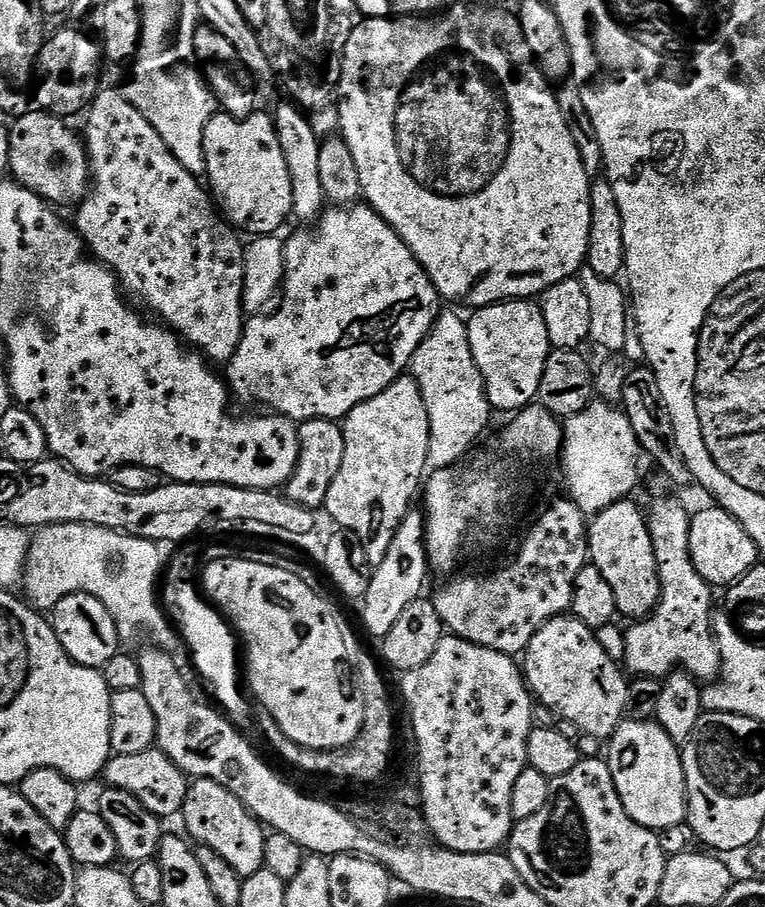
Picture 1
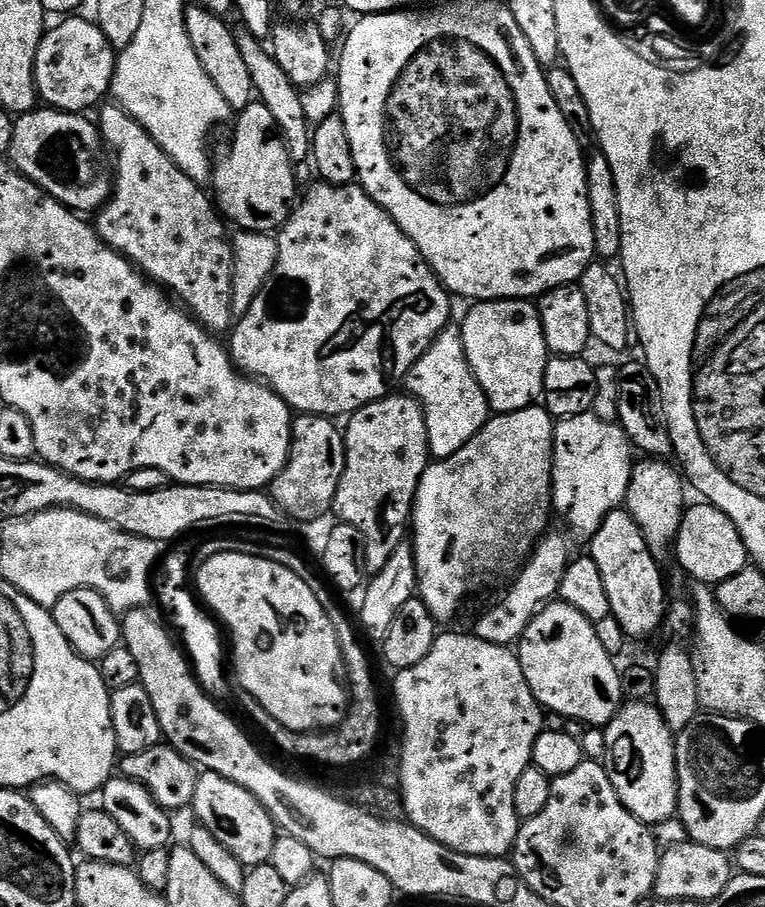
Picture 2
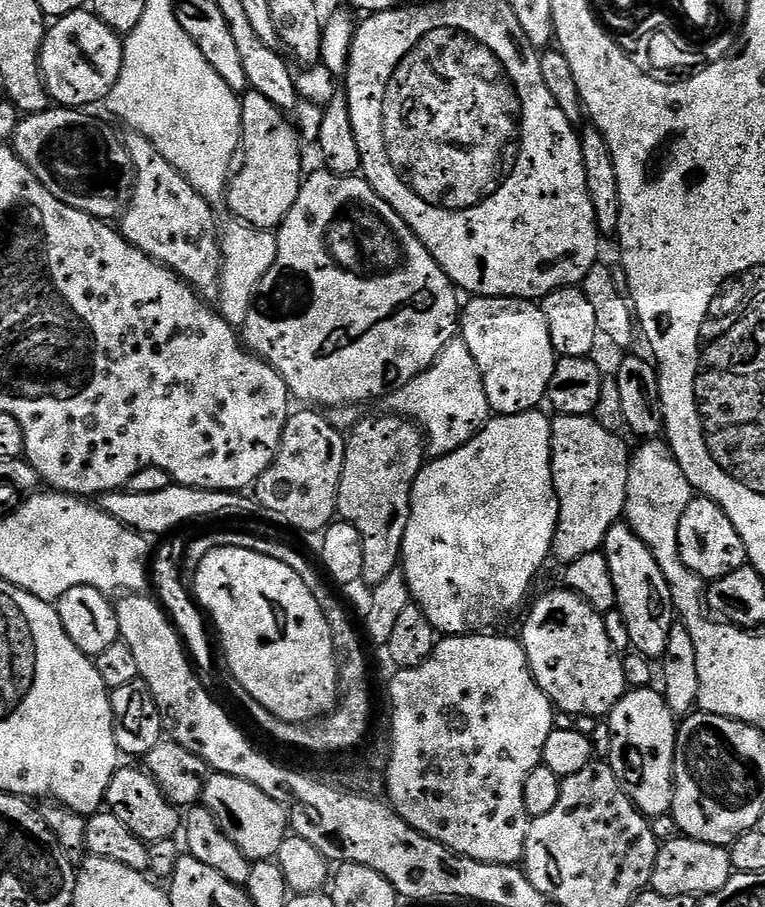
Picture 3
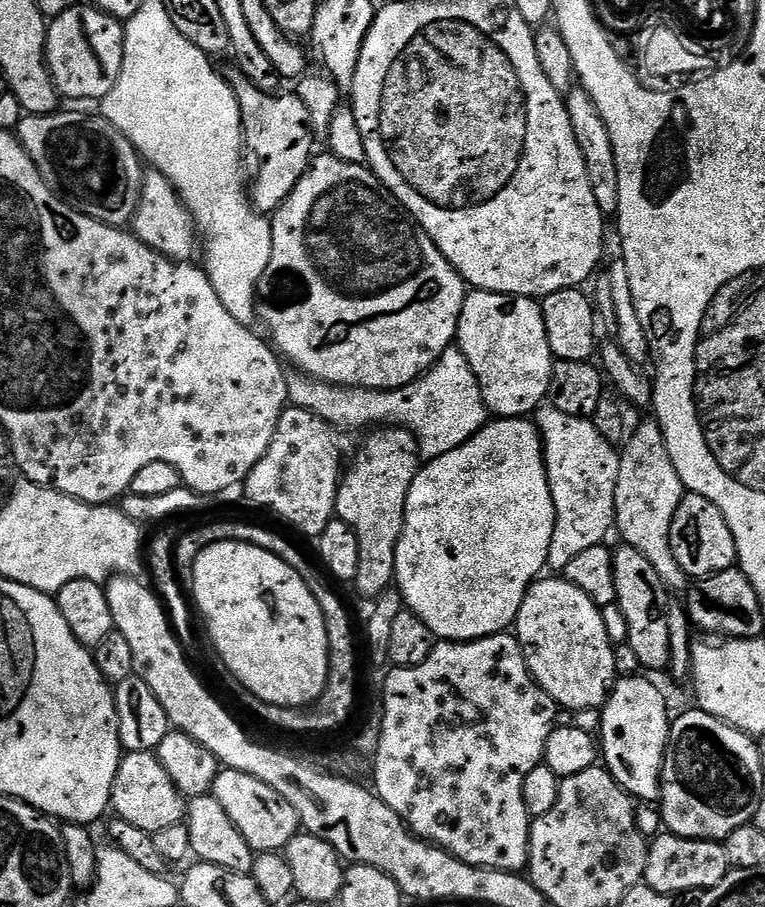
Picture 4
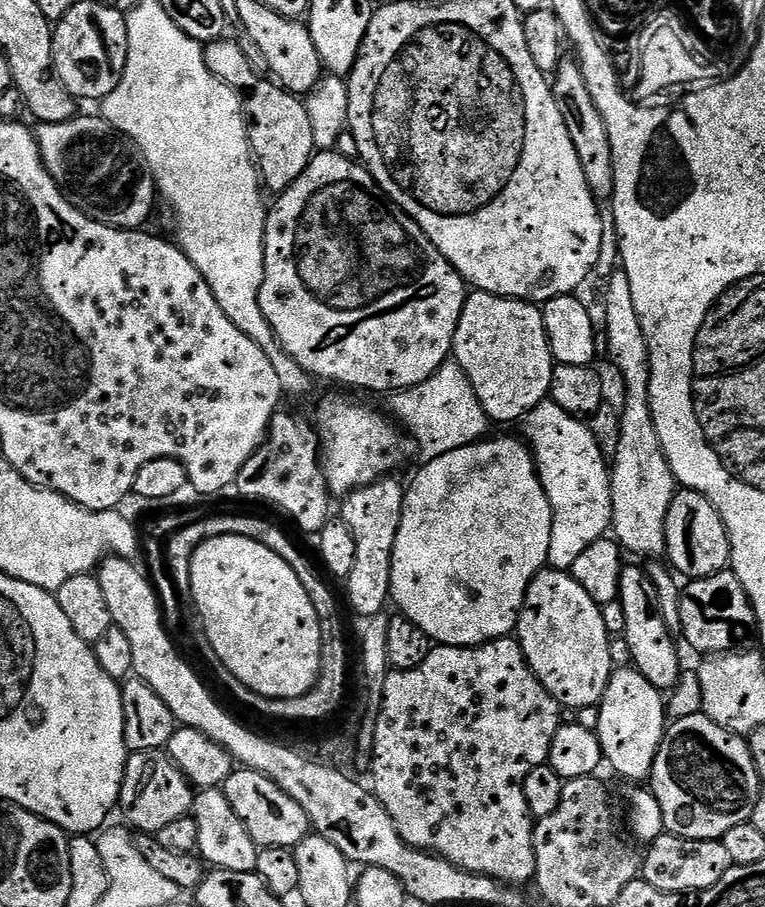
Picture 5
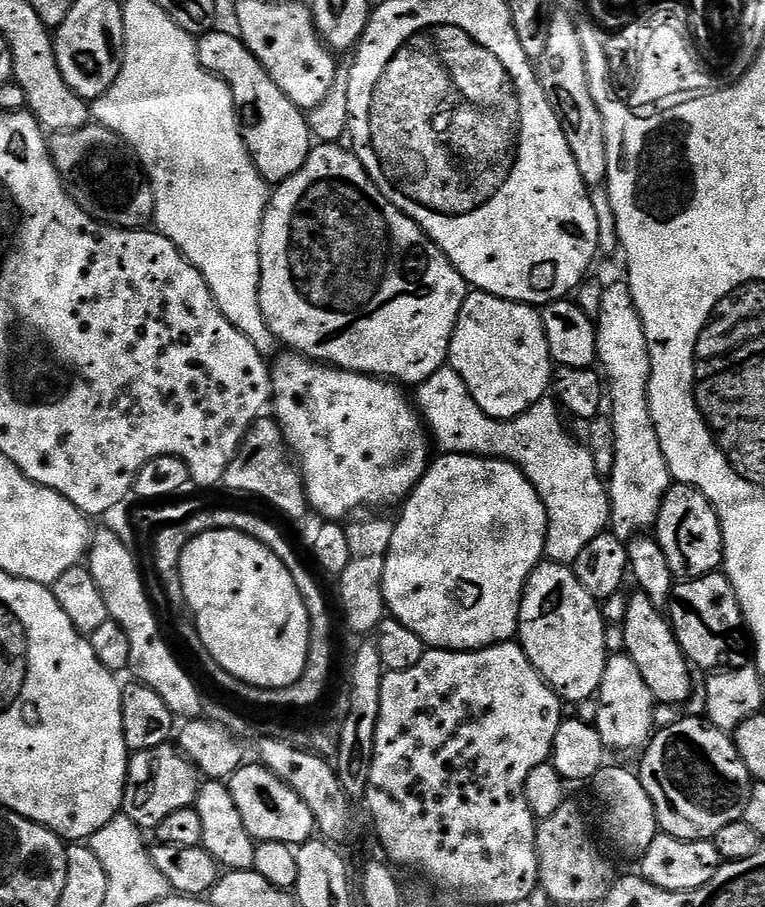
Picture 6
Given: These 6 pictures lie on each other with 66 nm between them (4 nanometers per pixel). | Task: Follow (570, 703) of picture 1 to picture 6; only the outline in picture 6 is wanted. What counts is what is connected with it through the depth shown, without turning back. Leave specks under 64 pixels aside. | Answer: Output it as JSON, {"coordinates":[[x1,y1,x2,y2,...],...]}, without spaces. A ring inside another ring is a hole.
{"coordinates":[[541,562,528,575,524,587,524,597,520,599,520,627,518,643,538,670,538,674,550,685,561,701,580,704,583,700,591,701,599,693,602,674,606,670,609,653,603,641,604,613,601,605,578,582,567,564]]}

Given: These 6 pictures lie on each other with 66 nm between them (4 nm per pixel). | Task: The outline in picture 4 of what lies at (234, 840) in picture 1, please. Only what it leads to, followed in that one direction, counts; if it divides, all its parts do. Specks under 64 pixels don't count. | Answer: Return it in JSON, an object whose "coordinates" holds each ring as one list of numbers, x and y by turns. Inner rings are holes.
{"coordinates":[[221,767,214,778,210,794,218,798,230,822,238,826,242,838,246,838,253,853,280,852,301,831,302,825,294,806,290,806,290,802,286,802,278,790,266,786,266,782,258,778,233,768]]}

